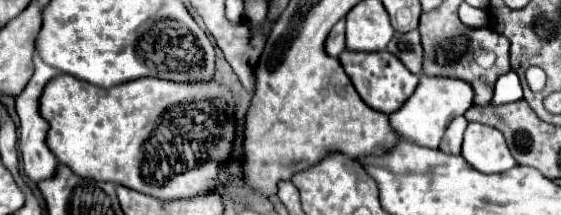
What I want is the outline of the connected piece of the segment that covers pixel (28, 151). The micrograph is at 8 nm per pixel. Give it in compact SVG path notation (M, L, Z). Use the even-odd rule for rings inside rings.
M38 54L34 56L34 76L30 78L30 82L26 84L26 88L22 90L22 94L16 98L16 112L20 116L20 152L22 152L22 166L24 166L24 174L34 182L38 184L40 180L44 178L52 178L52 174L56 172L56 156L50 152L50 148L46 146L46 134L50 130L48 122L40 116L40 96L42 96L42 90L44 86L56 78L60 74L60 70L48 66Z

